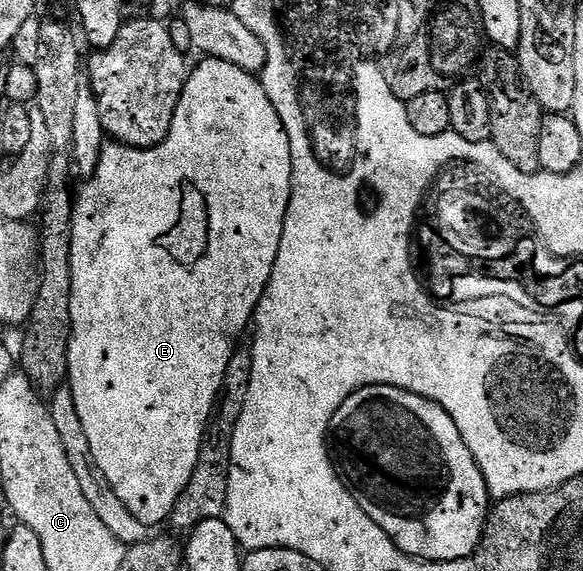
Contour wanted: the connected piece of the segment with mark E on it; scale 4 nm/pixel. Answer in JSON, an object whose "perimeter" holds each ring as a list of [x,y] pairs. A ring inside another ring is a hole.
{"perimeter":[[[206,58],[202,60],[202,63],[195,70],[193,67],[189,71],[186,87],[180,96],[180,104],[176,108],[176,116],[172,120],[170,135],[159,146],[147,146],[145,148],[123,146],[122,143],[113,140],[107,141],[106,145],[102,147],[102,155],[96,164],[96,172],[90,178],[85,179],[81,183],[82,187],[76,190],[76,197],[73,199],[74,211],[72,212],[72,304],[70,305],[68,385],[70,391],[74,393],[76,413],[80,415],[80,420],[84,423],[84,433],[88,435],[88,445],[92,448],[92,456],[96,460],[100,472],[104,472],[108,484],[112,484],[112,492],[116,492],[116,496],[120,496],[120,500],[124,500],[124,504],[128,507],[128,512],[132,512],[132,516],[136,516],[136,520],[140,520],[140,524],[144,524],[148,528],[154,528],[154,526],[160,525],[161,522],[165,523],[169,519],[180,492],[184,492],[184,488],[196,468],[196,460],[200,452],[202,437],[206,431],[206,425],[210,419],[216,396],[222,387],[224,372],[228,368],[230,358],[234,354],[236,347],[239,345],[238,337],[245,330],[247,333],[254,317],[254,312],[264,296],[266,286],[270,283],[272,268],[276,264],[276,252],[280,252],[280,236],[284,232],[284,216],[288,212],[288,204],[290,203],[291,184],[292,148],[288,144],[288,132],[284,128],[280,116],[276,116],[276,108],[272,108],[261,81],[255,75],[249,74],[248,71],[236,68],[236,64],[225,62],[219,58]]]}

